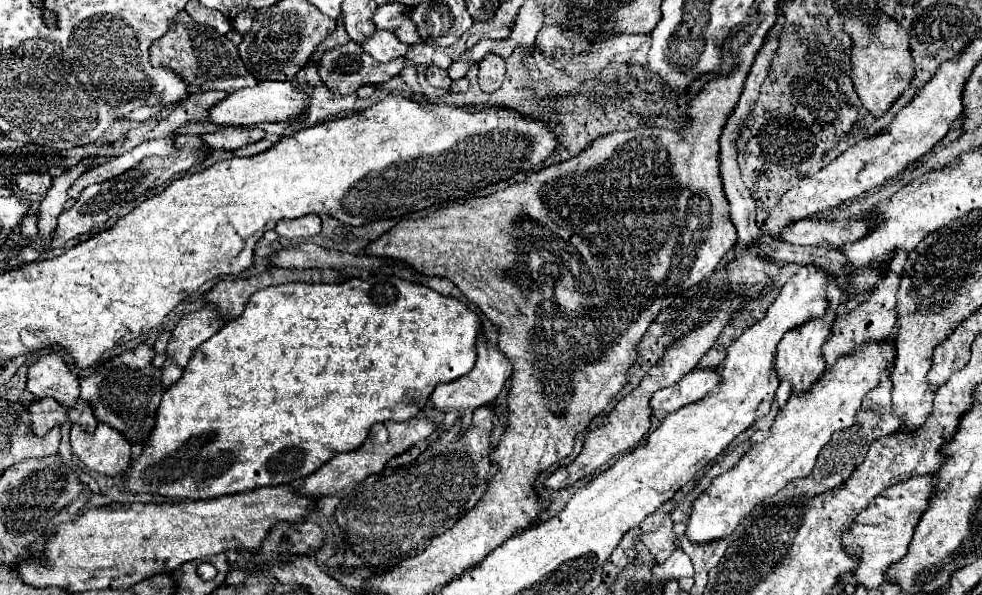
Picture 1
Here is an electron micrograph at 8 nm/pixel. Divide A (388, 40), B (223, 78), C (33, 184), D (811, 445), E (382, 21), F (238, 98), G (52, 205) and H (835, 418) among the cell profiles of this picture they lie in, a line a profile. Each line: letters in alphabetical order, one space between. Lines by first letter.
A
B
C
D H
E
F
G

